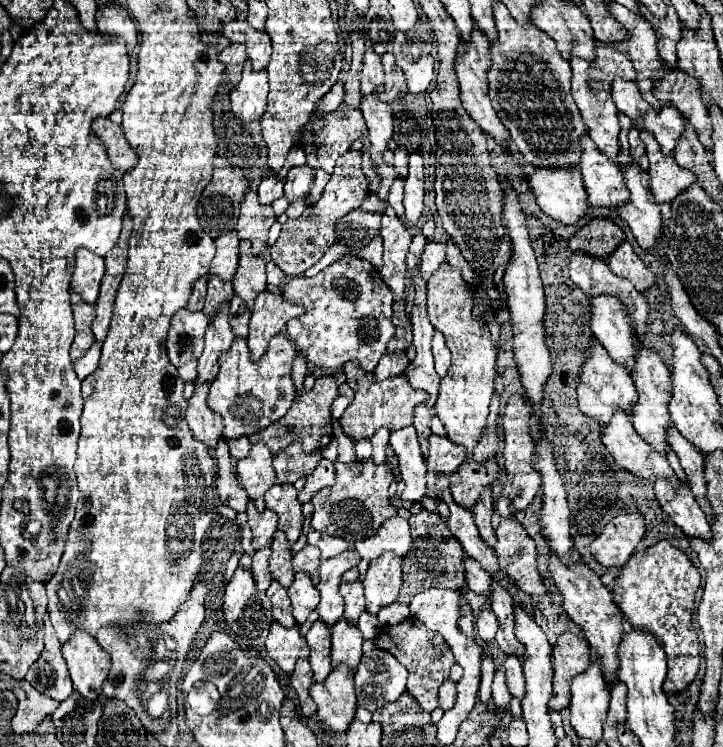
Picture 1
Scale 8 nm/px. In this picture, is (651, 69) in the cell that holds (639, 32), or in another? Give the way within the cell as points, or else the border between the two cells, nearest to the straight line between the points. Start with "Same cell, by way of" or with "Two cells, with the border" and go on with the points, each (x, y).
Same cell, by way of (646, 57), (648, 66)

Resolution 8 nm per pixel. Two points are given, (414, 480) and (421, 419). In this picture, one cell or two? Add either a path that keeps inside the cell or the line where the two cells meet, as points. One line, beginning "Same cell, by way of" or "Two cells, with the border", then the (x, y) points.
Two cells, with the border (412, 426), (414, 426), (414, 429), (416, 429), (417, 438), (420, 442), (420, 447), (422, 450), (422, 455), (426, 458)

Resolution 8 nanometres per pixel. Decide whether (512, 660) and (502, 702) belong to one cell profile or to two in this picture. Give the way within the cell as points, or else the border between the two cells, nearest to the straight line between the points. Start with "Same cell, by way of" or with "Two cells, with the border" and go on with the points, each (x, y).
Two cells, with the border (503, 665), (505, 667), (506, 683), (508, 689), (510, 690), (510, 693), (513, 696)

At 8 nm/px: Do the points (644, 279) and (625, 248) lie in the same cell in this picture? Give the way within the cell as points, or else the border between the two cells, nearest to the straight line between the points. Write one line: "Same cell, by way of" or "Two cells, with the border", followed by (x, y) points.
Same cell, by way of (632, 268)

